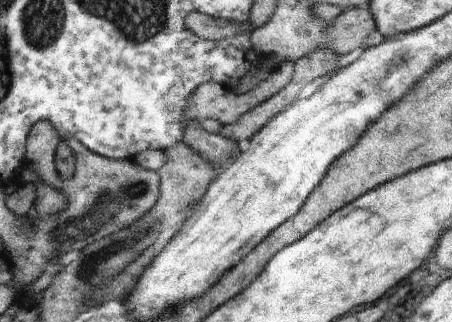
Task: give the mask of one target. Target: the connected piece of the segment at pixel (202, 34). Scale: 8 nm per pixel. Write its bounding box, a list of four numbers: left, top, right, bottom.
[185,12,254,41]

